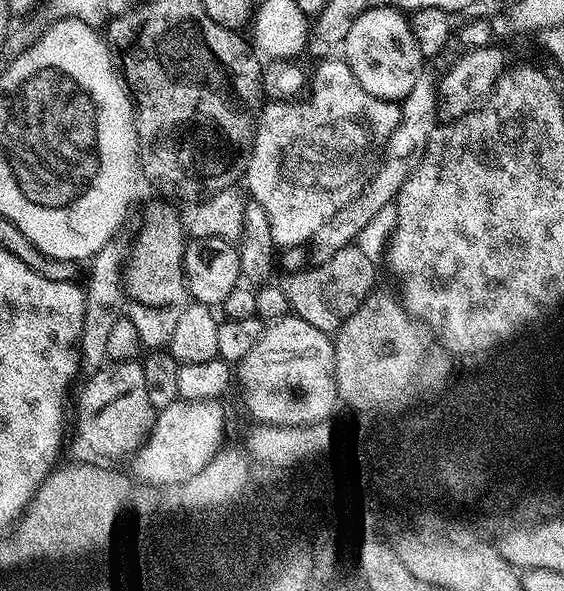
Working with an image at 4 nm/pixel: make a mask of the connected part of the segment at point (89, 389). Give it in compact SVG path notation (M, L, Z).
M105 362L93 375L83 381L80 400L76 403L76 431L80 439L96 455L108 461L120 461L139 451L152 432L157 411L150 405L146 393L146 380L142 373L143 362Z

